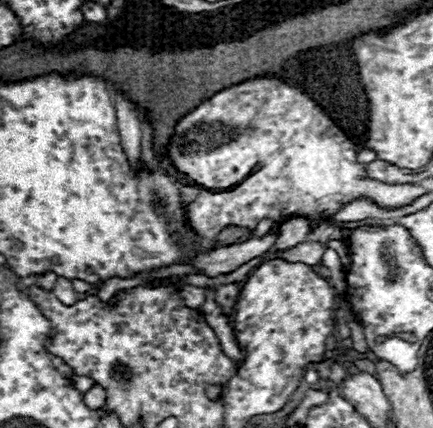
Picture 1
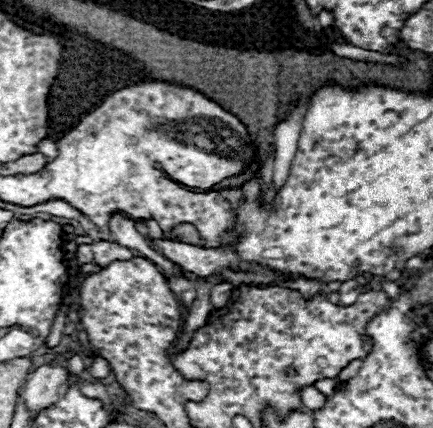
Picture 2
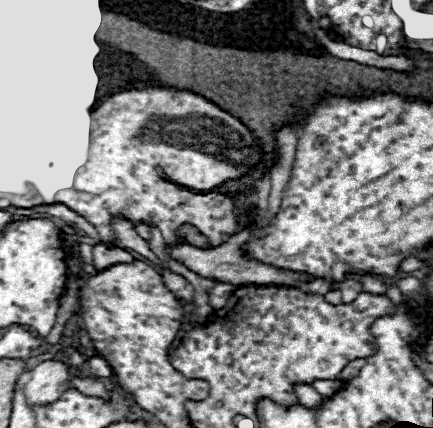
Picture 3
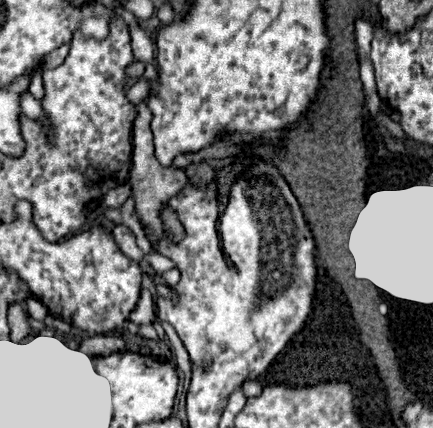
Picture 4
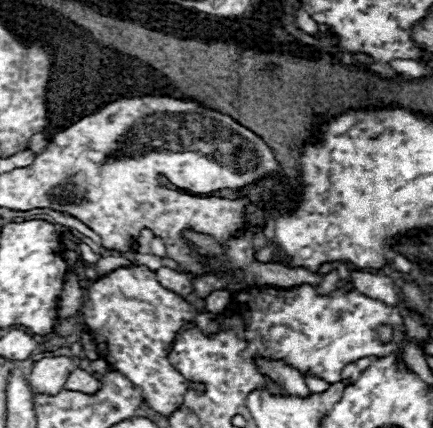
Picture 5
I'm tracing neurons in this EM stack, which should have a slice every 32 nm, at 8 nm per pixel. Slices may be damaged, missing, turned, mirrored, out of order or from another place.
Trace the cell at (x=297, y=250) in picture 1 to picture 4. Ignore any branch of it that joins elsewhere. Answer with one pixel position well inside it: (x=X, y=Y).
(x=144, y=313)

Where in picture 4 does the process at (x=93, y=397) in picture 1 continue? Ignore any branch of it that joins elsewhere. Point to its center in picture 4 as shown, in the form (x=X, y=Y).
(x=33, y=109)

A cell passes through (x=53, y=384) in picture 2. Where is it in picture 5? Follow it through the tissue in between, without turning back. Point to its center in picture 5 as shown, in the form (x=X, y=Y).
(x=49, y=376)

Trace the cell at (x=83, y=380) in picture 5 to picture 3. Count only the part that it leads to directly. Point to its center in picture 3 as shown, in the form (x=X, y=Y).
(x=88, y=386)

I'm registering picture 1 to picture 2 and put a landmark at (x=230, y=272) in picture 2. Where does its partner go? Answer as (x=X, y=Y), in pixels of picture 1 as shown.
(x=184, y=273)

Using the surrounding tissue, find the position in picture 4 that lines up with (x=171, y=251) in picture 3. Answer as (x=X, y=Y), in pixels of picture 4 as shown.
(x=157, y=249)

